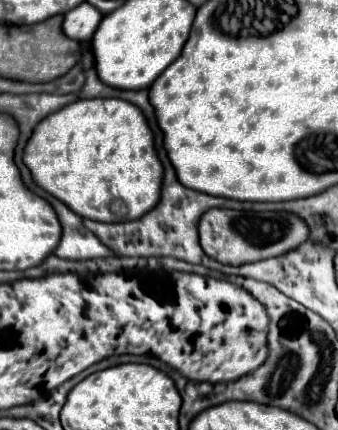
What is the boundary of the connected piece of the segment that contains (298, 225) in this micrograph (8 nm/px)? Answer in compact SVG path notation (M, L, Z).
M208 210L200 220L200 244L210 258L222 264L258 262L296 250L310 238L308 224L294 212L240 212L240 210Z

